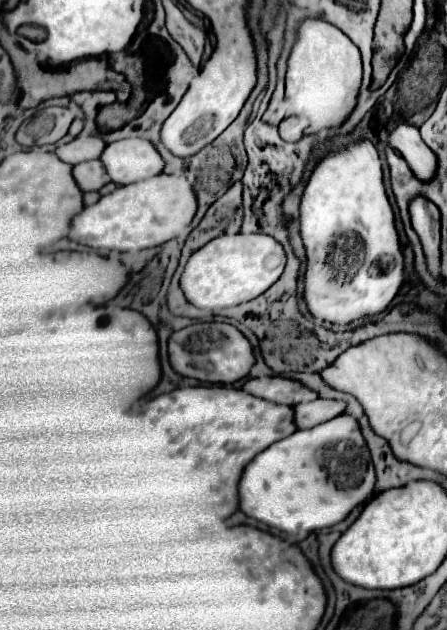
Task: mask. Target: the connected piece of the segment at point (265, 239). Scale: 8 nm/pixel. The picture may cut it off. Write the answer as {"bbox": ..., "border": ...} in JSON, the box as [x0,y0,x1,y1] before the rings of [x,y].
{"bbox":[181,233,287,311],"border":[[[265,233],[223,235],[209,241],[191,255],[181,275],[181,289],[189,303],[199,309],[217,311],[247,303],[265,293],[283,273],[287,263],[283,245]]]}

